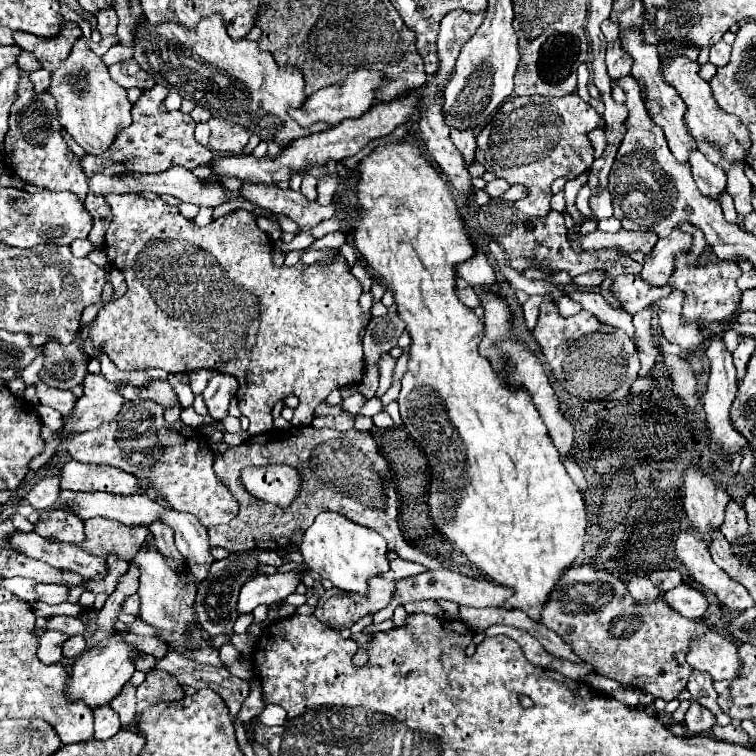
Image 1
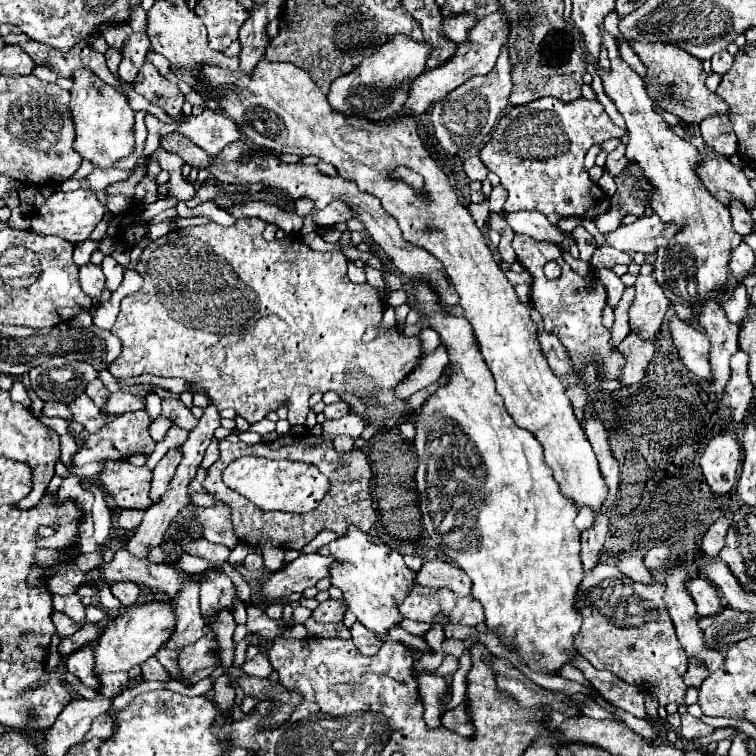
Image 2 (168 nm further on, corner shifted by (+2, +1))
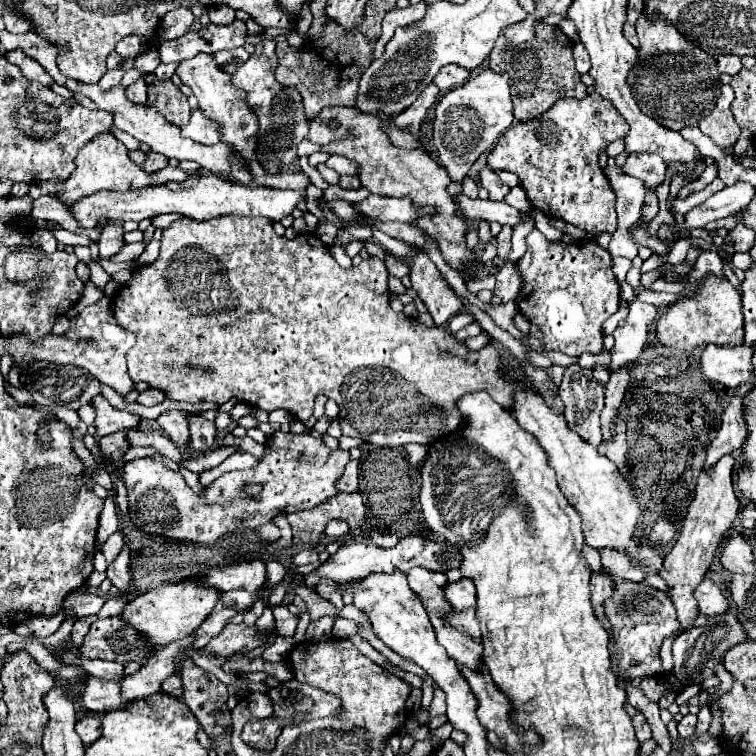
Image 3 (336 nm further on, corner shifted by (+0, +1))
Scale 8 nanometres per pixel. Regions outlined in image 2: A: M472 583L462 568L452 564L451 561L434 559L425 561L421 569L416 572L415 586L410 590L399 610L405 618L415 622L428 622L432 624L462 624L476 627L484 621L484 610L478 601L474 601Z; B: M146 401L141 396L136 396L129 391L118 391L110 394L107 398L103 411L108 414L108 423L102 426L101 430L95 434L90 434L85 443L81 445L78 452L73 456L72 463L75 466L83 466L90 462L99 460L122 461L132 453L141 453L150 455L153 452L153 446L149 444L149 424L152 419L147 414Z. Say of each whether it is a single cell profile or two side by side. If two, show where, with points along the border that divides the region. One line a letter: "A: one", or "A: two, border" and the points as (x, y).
A: two, border (416, 583), (427, 587), (446, 588), (457, 595), (469, 596)
B: two, border (144, 410), (126, 411), (109, 418)

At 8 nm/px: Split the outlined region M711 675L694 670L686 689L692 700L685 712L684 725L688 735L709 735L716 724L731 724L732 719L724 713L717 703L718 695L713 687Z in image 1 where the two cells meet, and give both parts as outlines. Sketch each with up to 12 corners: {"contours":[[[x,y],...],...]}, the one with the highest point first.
{"contours":[[[694,670],[686,689],[692,700],[712,711],[716,724],[732,719],[717,703],[711,675]],[[690,700],[684,725],[688,735],[709,735],[716,717]]]}

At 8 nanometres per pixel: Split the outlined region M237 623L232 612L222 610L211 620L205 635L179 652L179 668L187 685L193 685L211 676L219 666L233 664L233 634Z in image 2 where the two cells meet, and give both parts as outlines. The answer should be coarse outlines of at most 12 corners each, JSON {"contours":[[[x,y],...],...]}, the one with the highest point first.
{"contours":[[[222,610],[210,623],[223,668],[233,664],[232,612]],[[214,633],[179,652],[187,685],[211,676],[221,666]]]}

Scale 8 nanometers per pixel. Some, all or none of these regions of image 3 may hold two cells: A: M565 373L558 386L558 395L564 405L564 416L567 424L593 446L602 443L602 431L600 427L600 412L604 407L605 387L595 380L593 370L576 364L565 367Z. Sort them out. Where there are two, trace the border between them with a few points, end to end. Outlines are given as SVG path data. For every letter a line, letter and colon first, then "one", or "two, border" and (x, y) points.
A: one

